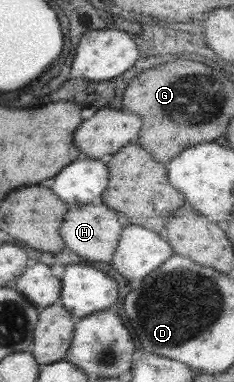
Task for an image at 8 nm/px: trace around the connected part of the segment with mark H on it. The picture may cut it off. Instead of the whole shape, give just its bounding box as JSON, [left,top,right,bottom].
[59,204,121,262]

